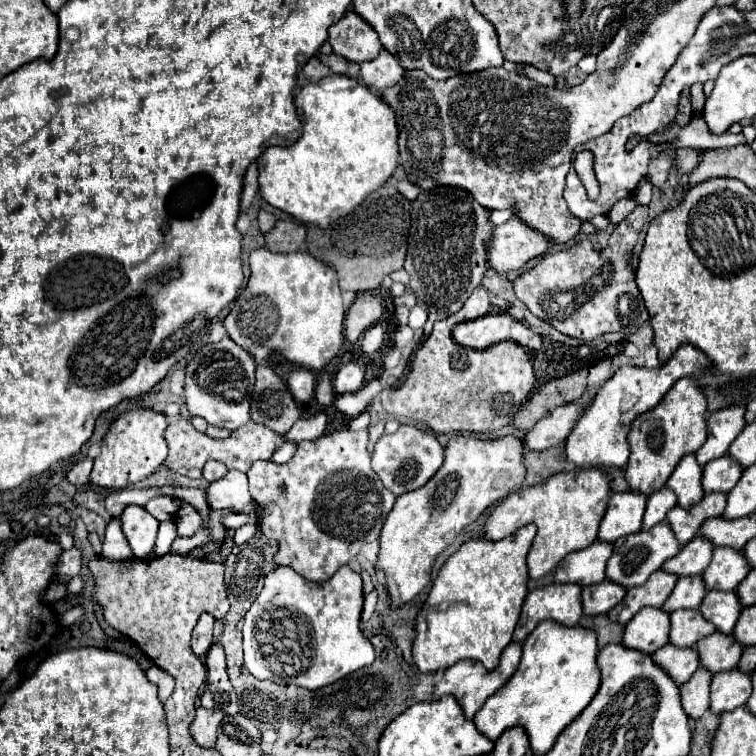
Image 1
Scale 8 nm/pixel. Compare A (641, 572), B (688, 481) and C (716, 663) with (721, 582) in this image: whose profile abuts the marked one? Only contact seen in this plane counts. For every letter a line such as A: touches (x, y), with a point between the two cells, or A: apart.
A: apart
B: apart
C: apart

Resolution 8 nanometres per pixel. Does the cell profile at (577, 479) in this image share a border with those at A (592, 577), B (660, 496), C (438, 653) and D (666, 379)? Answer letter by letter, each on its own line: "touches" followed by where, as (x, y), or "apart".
A: touches (572, 552)
B: apart
C: touches (513, 534)
D: touches (588, 468)

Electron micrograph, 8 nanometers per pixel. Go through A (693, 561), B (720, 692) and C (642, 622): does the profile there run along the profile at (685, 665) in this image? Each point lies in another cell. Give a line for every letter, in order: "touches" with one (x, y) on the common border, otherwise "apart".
A: apart
B: apart
C: touches (659, 648)

